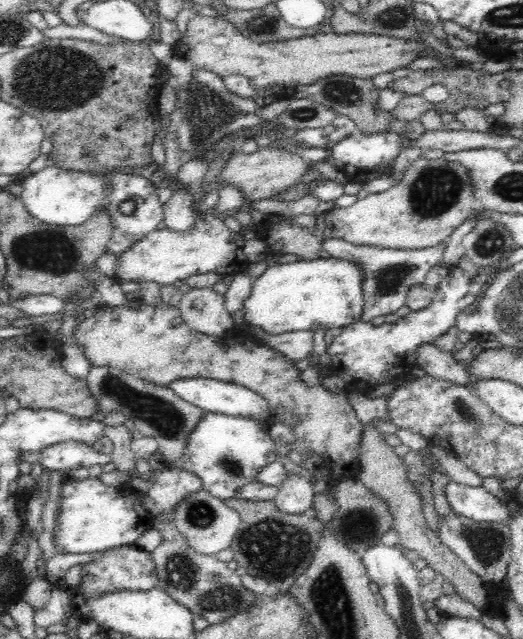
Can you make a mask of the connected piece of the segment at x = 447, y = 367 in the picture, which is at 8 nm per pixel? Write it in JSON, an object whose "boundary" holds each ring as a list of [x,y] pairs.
{"boundary":[[[434,343],[422,345],[416,350],[415,361],[416,366],[437,379],[450,381],[463,387],[475,382],[466,365],[454,360],[453,352],[438,350]]]}

